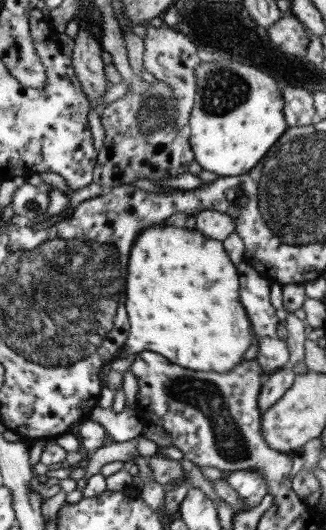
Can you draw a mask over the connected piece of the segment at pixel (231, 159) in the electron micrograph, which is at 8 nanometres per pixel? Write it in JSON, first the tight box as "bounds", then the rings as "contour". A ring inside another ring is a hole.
{"bounds":[187,62,288,177],"contour":[[[201,62],[195,70],[196,88],[189,112],[187,141],[193,159],[202,170],[214,172],[218,177],[238,176],[247,173],[288,128],[282,112],[281,91],[276,81],[255,67],[238,62]]]}

